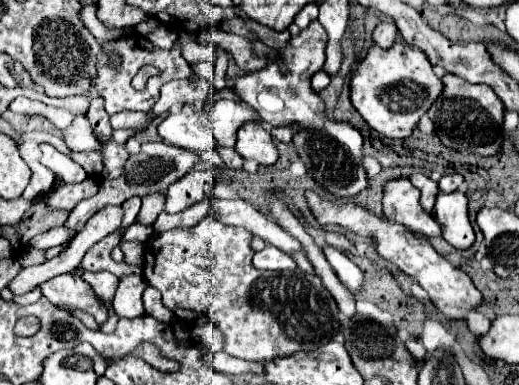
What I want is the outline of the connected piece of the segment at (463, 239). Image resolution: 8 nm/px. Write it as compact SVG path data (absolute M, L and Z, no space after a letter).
M440 192L434 206L434 218L442 228L442 238L456 250L468 250L474 244L474 230L468 218L468 198L462 192Z

